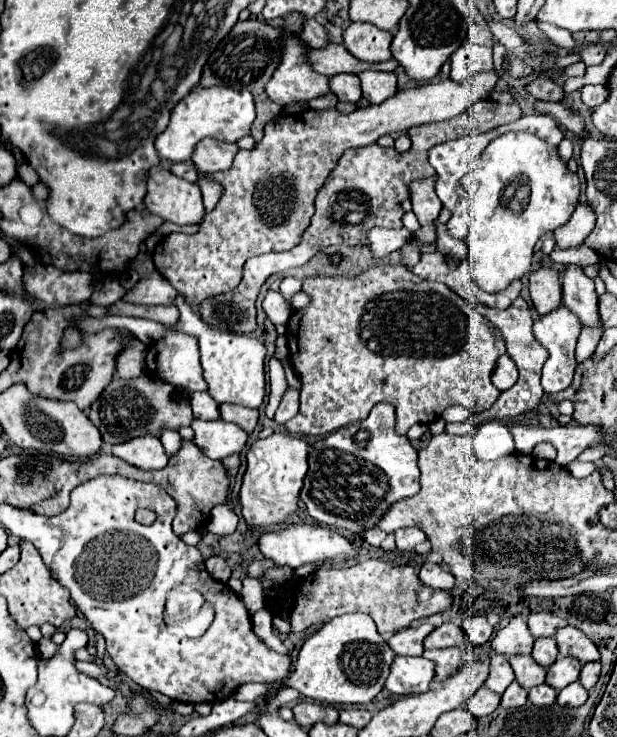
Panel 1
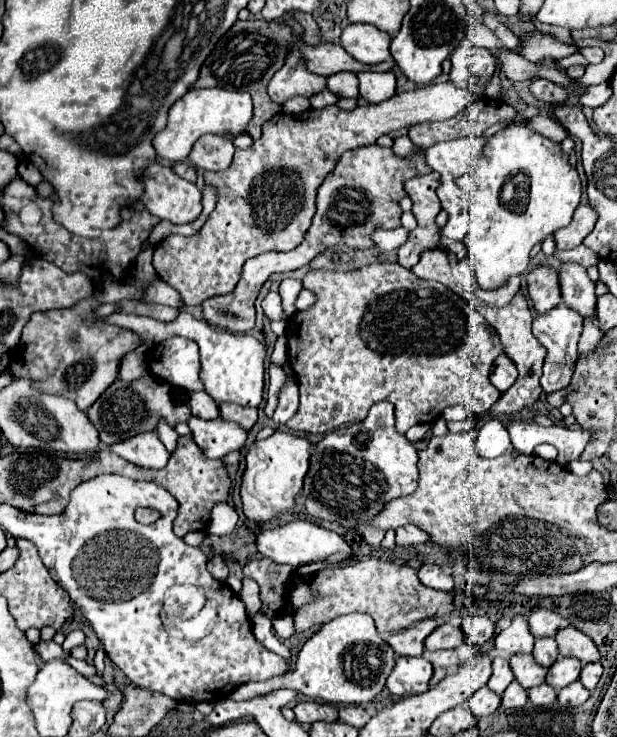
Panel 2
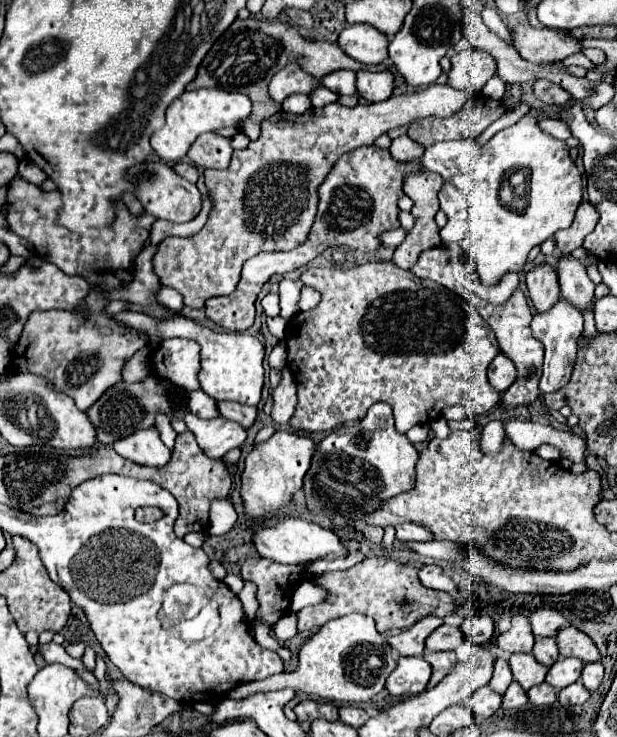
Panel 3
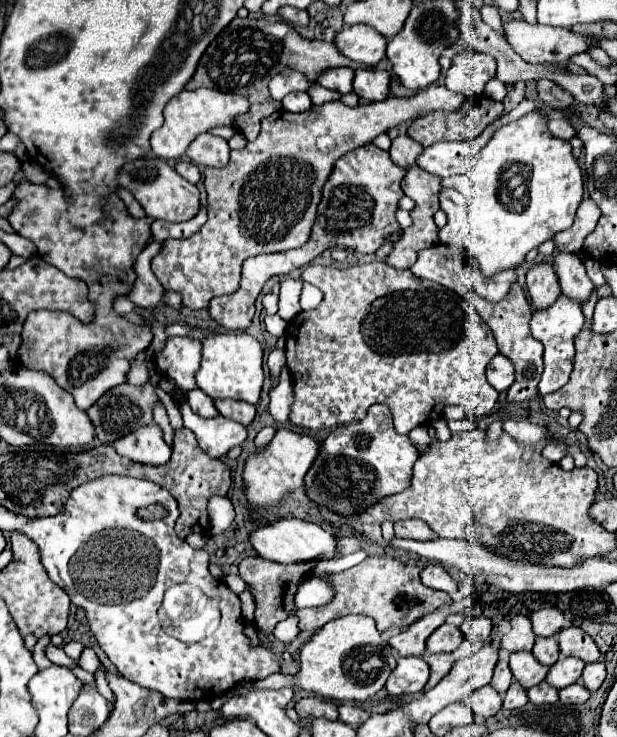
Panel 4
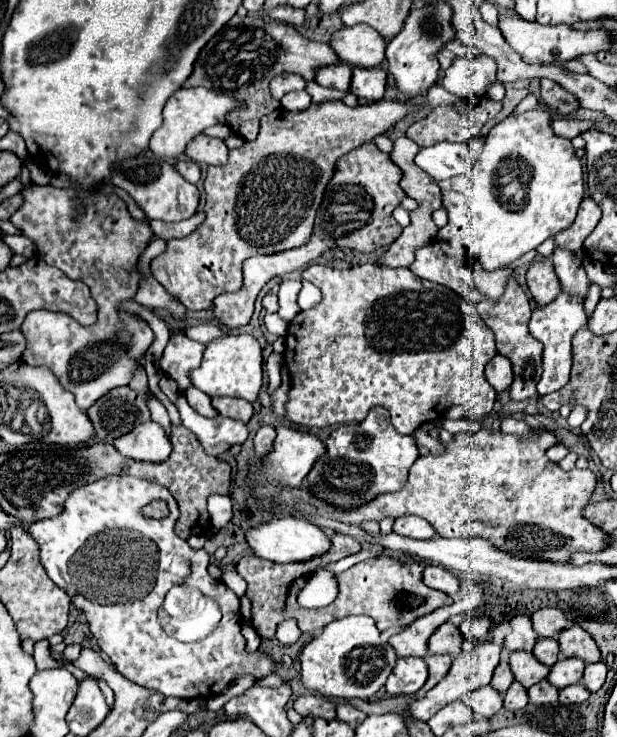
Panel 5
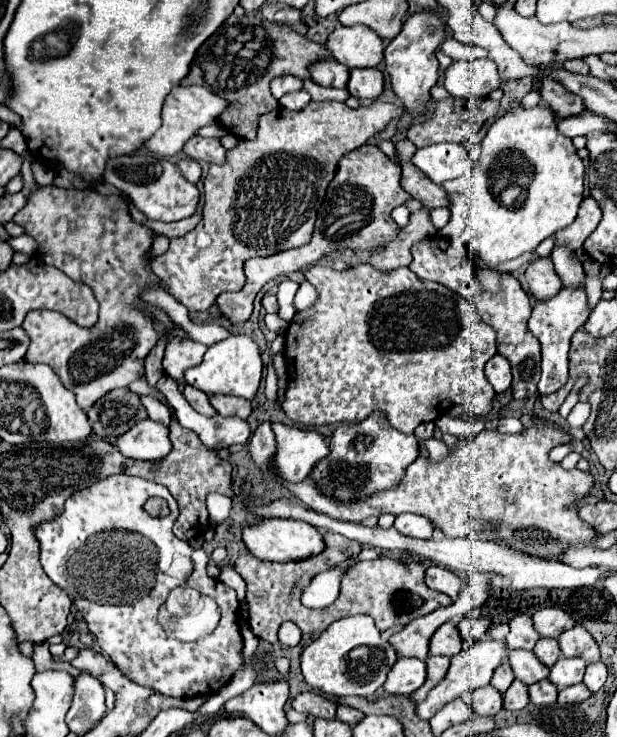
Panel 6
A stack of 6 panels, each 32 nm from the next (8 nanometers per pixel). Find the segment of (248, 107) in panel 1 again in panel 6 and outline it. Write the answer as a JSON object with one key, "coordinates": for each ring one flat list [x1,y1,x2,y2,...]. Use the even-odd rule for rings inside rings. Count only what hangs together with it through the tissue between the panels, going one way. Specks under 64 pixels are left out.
{"coordinates":[[176,86,164,100,162,126,156,130,156,134,152,138,146,140,144,146,158,156,170,158,170,156,182,152,182,146,186,144,186,140,192,138,198,128,214,124,218,120,218,116,224,112,224,108,226,108,226,100,220,100,220,96,216,96,214,92,210,92,204,86]]}

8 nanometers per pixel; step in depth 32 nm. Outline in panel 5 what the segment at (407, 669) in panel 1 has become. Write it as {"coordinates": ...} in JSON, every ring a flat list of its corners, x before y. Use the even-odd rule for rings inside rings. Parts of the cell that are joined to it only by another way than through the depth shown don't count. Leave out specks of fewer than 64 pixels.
{"coordinates":[[398,658,384,688,390,696,414,694,424,686,426,678,428,678,428,668,422,658]]}

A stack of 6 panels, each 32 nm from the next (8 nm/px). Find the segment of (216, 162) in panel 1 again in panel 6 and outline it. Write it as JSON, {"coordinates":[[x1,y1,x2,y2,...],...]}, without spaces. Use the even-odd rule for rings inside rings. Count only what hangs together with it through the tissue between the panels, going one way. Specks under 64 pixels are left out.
{"coordinates":[[194,136,192,140,188,140,188,144,184,146,184,154,192,160,198,162,210,162,210,164,224,164,226,158,226,150,222,148,218,138,202,138,202,136]]}

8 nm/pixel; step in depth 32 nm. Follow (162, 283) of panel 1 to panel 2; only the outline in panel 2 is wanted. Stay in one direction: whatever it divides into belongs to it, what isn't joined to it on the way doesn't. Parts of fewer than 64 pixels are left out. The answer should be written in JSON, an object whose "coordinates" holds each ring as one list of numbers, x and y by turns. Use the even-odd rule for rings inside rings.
{"coordinates":[[159,277,146,288,144,300,148,304,166,304,166,306,172,306,178,310,182,308,182,296,172,286,168,286,166,282,160,280]]}

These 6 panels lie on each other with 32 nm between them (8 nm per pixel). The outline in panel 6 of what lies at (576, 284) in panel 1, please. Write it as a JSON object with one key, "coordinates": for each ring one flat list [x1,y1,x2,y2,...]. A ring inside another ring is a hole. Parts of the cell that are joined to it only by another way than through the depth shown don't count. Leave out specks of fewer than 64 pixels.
{"coordinates":[[556,246,550,254,550,260,554,262,554,268,562,280,564,286,572,286,572,284,578,284,578,282,584,282,586,274,584,274,584,268,582,268,582,262,578,260,578,256,570,250,570,248,564,248,564,246]]}

